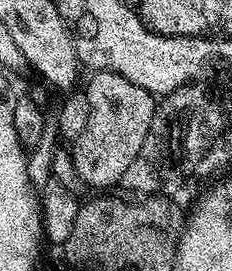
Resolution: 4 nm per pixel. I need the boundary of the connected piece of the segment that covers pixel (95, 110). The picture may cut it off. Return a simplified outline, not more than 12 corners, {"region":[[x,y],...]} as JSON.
{"region":[[93,71],[86,130],[70,157],[89,189],[112,190],[138,158],[158,100]]}

